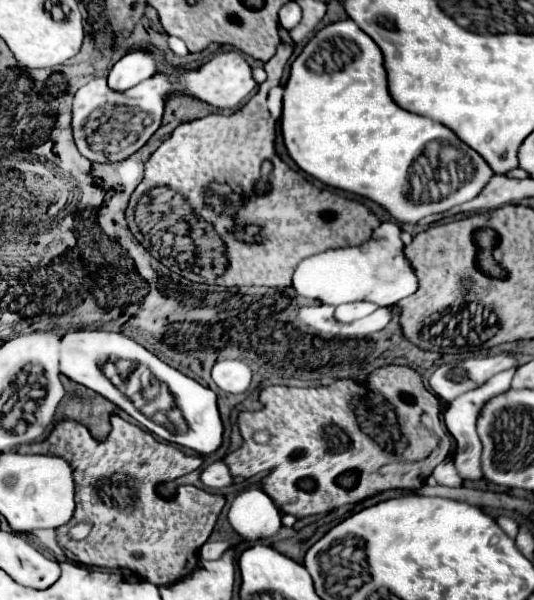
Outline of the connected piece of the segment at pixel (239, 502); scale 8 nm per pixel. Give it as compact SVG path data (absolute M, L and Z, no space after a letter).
M246 489L234 495L228 511L232 529L242 537L242 543L258 543L280 533L280 509L260 489Z

